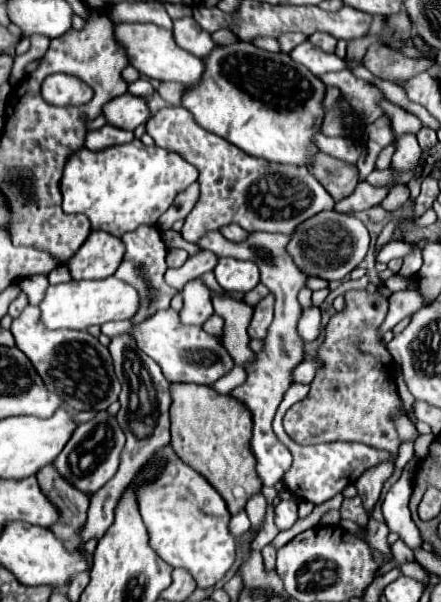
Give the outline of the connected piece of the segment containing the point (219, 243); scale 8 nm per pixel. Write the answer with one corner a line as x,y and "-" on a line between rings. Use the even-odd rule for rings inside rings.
219,232
205,234
199,240
199,246
203,250
211,250
217,256
233,256
237,260
251,260
259,266
261,282
275,294
275,320
269,326
267,338
265,338
265,350
257,354
257,360
247,366
247,382
231,392
237,400
241,400
253,414
253,438
251,438
251,452
257,460
257,470
265,470
265,454
279,454
273,460
273,470
287,470
291,466
291,452
275,438
275,432
271,432
271,420
273,420
273,404
279,404
283,400
285,390
291,384
291,370
301,362
303,358
303,340
297,336
297,320
301,316
301,304
297,302
297,292
307,284
307,274
303,274
295,262
291,262
291,256
287,254
287,242
291,236
287,234
271,234
271,232
251,232
247,240
243,242
229,242

